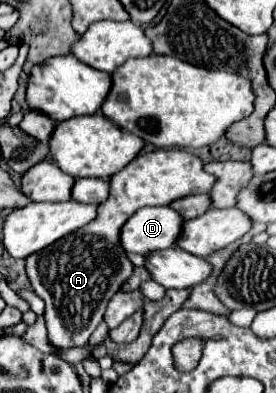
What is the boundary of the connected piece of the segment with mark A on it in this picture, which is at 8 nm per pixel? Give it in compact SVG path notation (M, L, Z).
M156 149L150 153L140 153L122 171L110 177L110 195L106 203L98 205L98 219L94 219L94 223L88 223L86 227L80 227L80 231L66 235L66 239L58 239L58 243L52 243L50 247L26 257L26 275L30 279L30 285L34 293L46 303L48 339L52 345L56 345L58 349L88 345L92 331L102 321L102 315L106 311L110 297L118 293L118 289L132 275L132 269L134 269L124 249L120 247L120 239L118 239L120 227L136 209L144 205L170 205L174 199L180 199L180 197L208 193L216 179L208 175L202 169L202 165L204 163L196 155L184 149Z

